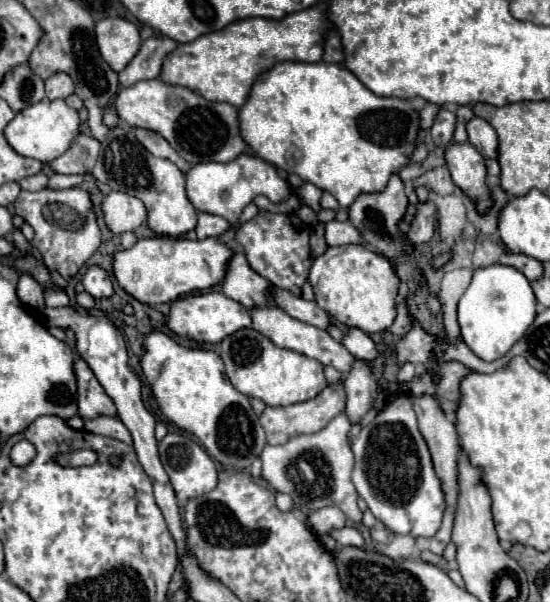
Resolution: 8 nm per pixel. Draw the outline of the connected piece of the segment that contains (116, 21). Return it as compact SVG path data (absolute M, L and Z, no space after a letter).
M103 18L95 24L95 40L103 60L121 72L137 54L141 40L139 30L125 18Z

